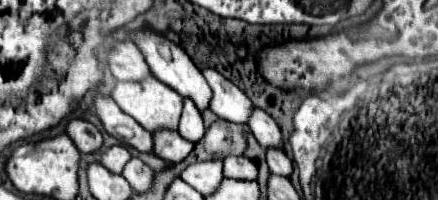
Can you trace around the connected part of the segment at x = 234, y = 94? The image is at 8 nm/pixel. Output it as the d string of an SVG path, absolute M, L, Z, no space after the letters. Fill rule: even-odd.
M211 67L201 69L201 73L213 91L209 109L225 121L245 123L247 115L253 107L253 103L247 99L247 95L237 85L233 85L229 79L225 79L221 73L217 73Z

